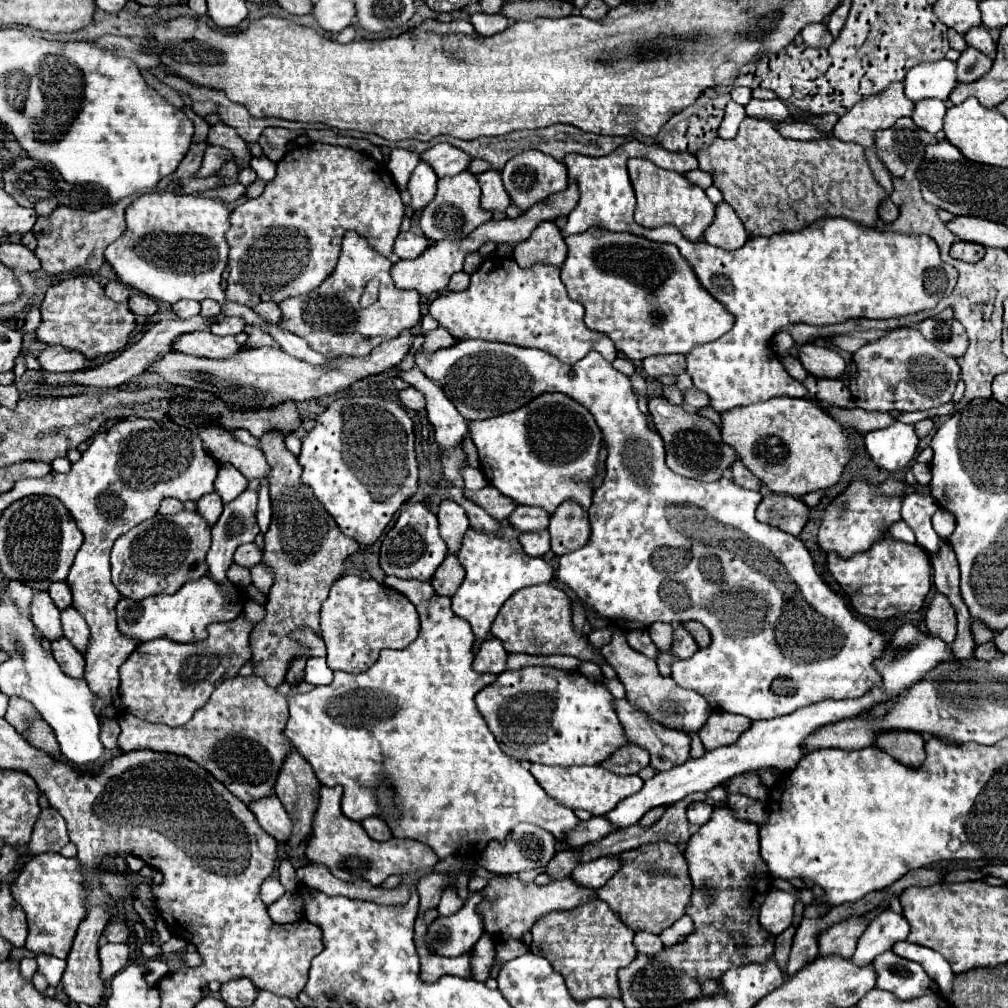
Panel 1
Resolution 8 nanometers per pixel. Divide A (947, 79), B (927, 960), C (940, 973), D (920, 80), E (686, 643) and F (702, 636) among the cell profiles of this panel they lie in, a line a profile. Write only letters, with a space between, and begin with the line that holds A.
A D
B C
E
F

